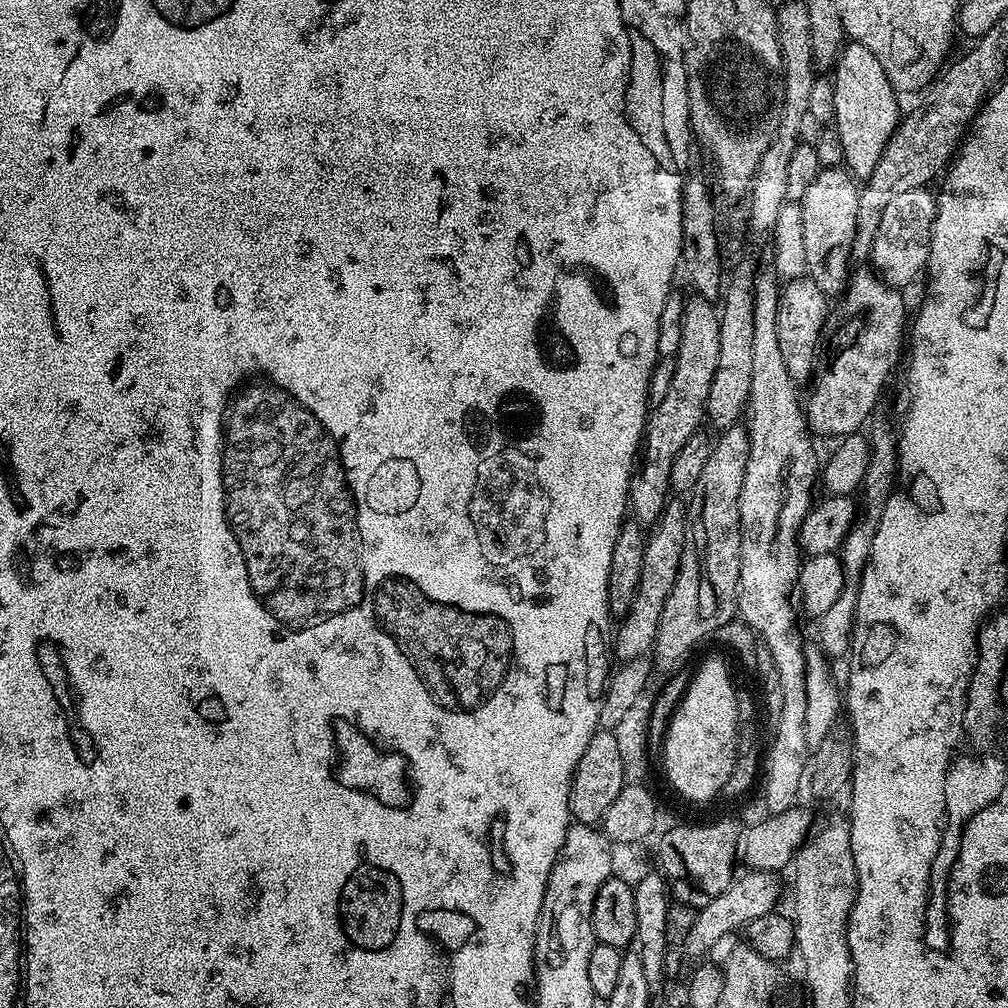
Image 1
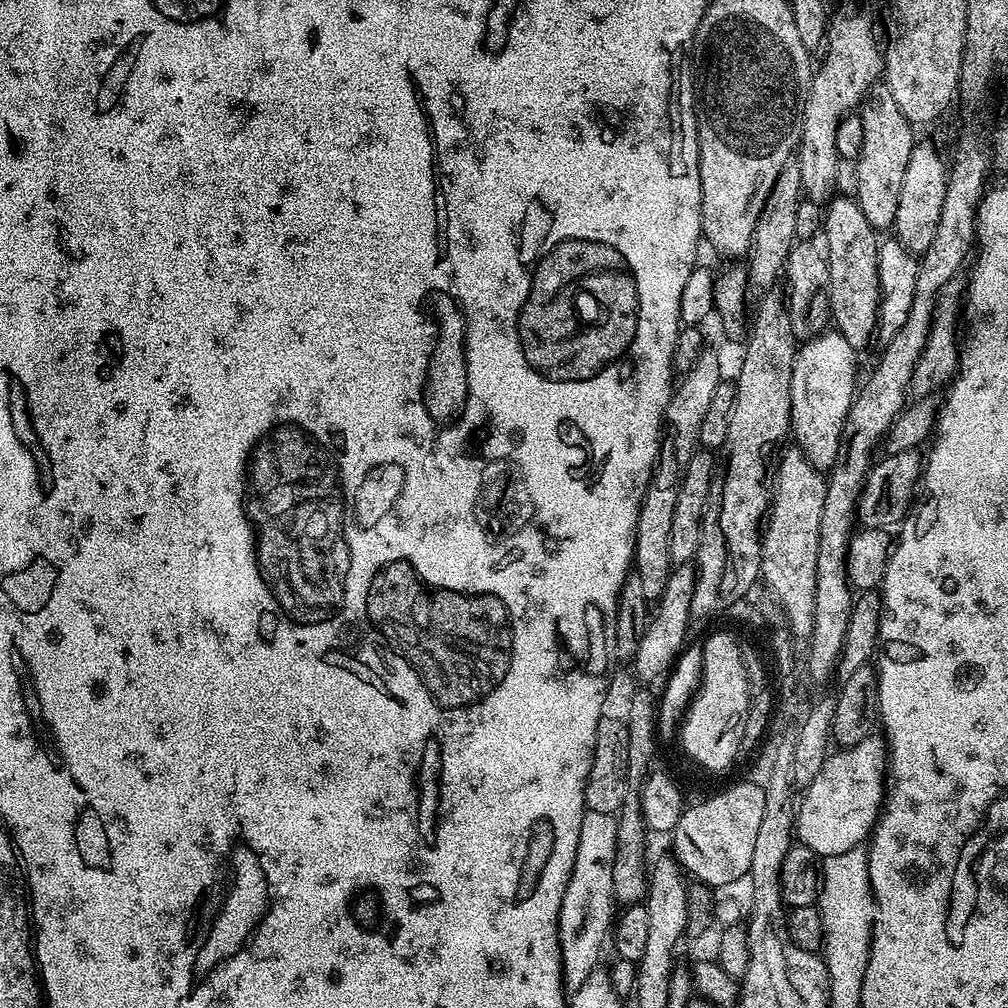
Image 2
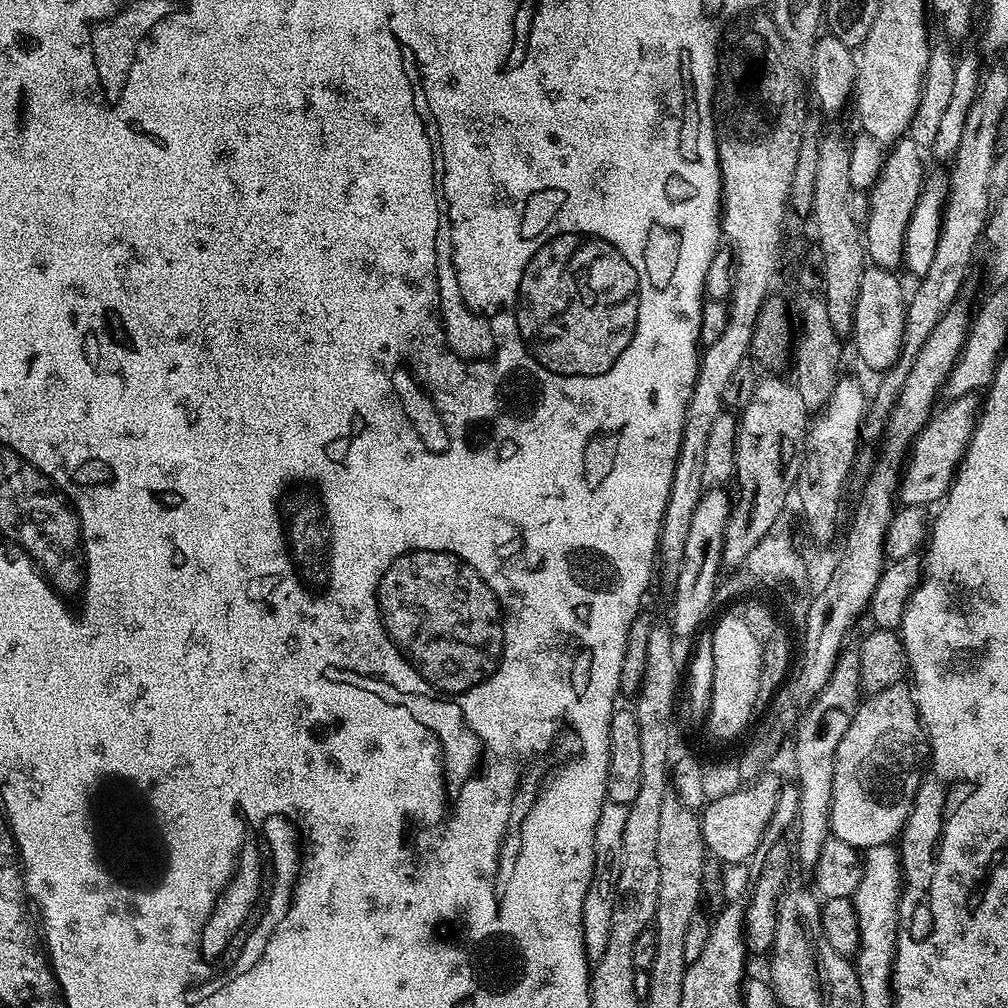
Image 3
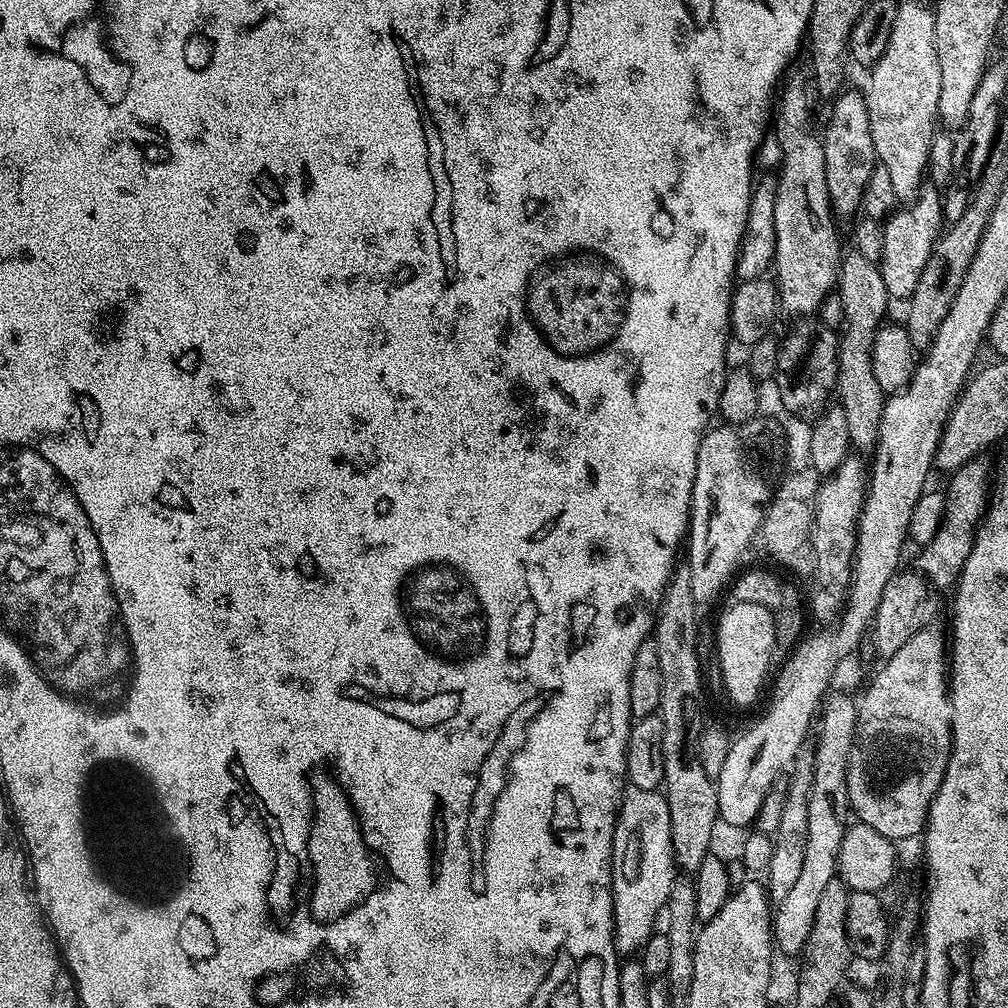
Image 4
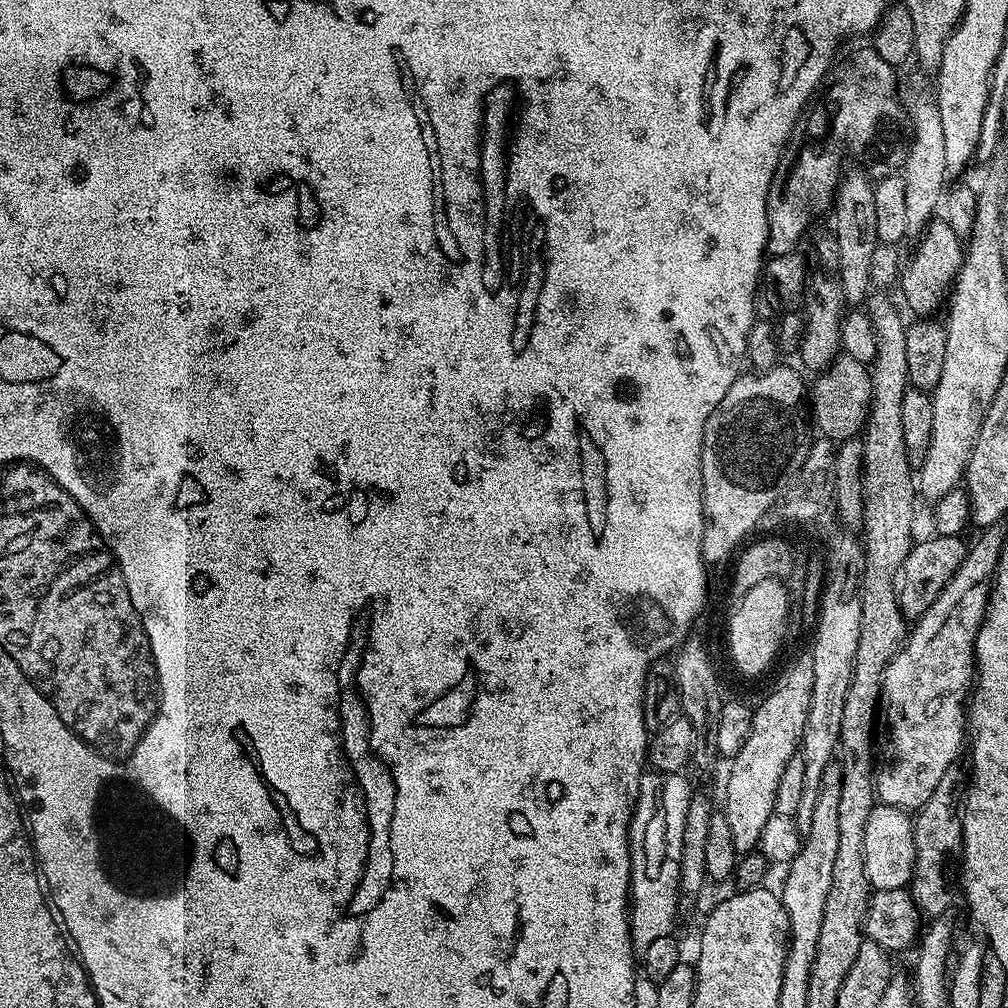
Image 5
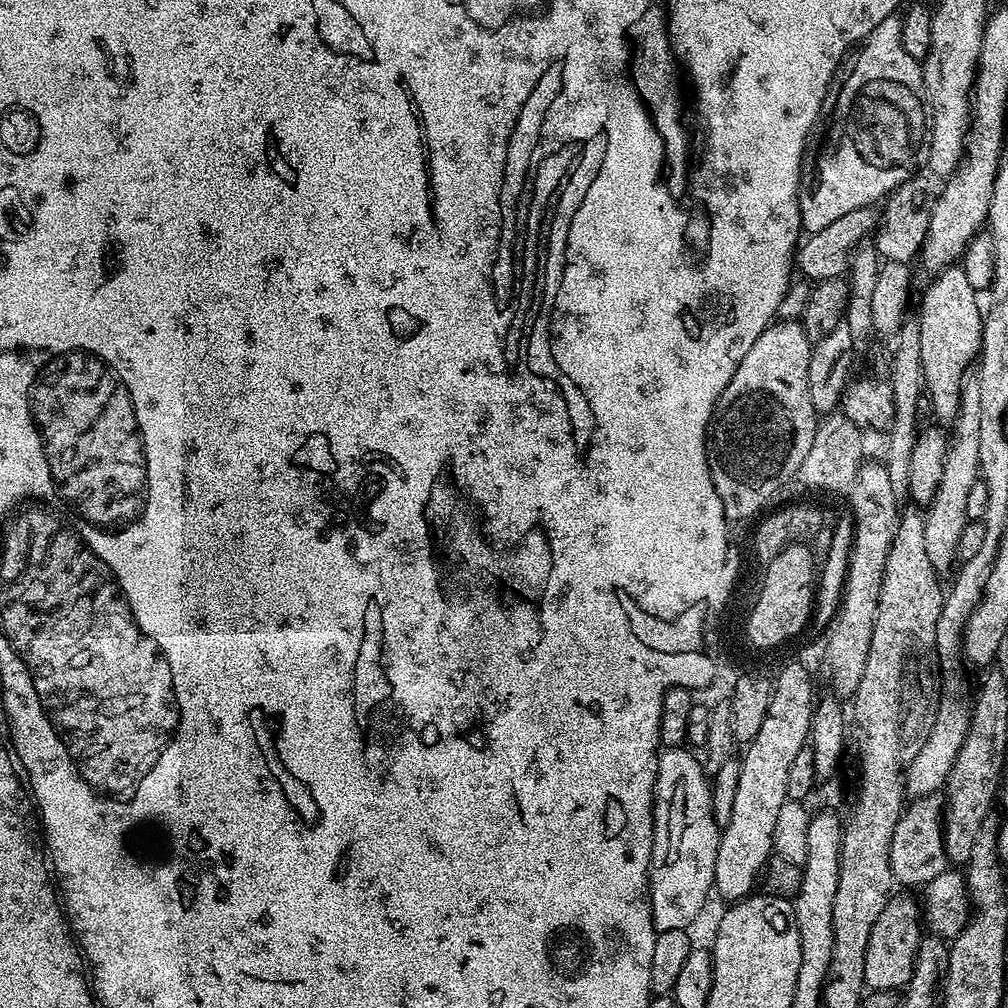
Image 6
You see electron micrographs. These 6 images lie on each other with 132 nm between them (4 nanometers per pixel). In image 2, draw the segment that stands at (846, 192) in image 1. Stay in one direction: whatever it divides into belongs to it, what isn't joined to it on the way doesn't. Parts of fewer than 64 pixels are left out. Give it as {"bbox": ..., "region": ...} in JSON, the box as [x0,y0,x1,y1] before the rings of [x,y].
{"bbox":[822,198,880,350],"region":[[[832,198],[827,201],[822,216],[822,232],[828,235],[828,269],[830,270],[830,310],[835,331],[850,342],[850,346],[863,350],[877,335],[876,319],[880,309],[880,282],[878,278],[877,233],[866,222],[866,214],[852,198]]]}

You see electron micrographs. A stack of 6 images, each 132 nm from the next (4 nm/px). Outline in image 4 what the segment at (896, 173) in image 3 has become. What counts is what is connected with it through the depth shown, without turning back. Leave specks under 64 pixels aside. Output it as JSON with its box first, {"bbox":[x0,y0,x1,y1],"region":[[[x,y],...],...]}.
{"bbox":[878,186,944,298],"region":[[[924,186],[914,200],[897,207],[896,211],[883,221],[884,233],[878,267],[882,274],[882,282],[886,282],[889,297],[908,298],[912,295],[919,276],[931,257],[932,247],[940,236],[943,217],[944,202],[941,189],[936,186]]]}

